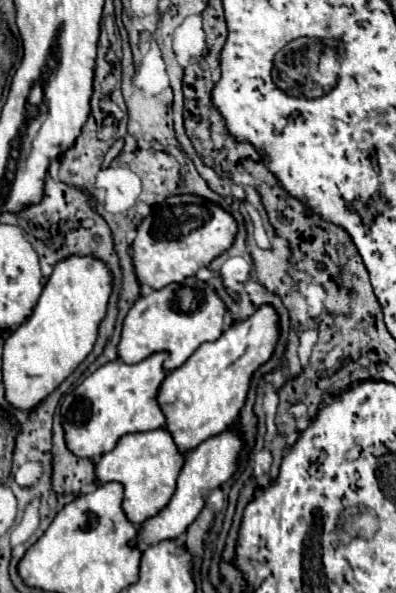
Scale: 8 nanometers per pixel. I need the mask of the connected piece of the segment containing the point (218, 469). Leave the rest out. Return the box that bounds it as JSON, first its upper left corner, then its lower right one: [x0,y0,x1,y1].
[130,430,242,546]

